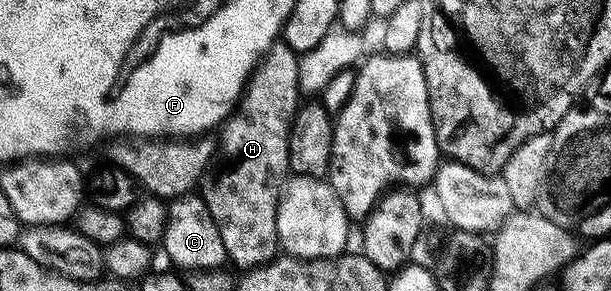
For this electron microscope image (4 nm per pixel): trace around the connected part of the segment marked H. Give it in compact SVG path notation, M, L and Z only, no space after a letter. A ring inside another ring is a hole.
M278 41L261 58L245 85L241 102L220 128L219 159L225 162L225 171L214 179L206 178L199 194L215 225L219 225L219 237L223 237L228 262L234 263L234 268L261 267L279 255L277 206L291 175L289 134L302 99L298 52Z

